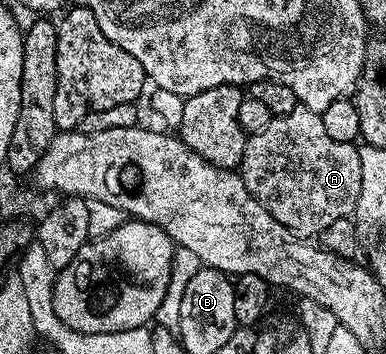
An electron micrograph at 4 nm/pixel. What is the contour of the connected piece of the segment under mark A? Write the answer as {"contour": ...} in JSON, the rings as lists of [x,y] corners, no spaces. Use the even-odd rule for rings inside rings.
{"contour":[[[302,105],[287,115],[287,121],[283,121],[283,115],[281,123],[272,118],[256,135],[248,138],[241,174],[243,184],[256,201],[278,223],[300,237],[318,237],[333,221],[348,218],[361,193],[359,147],[355,143],[333,141],[333,137],[325,133],[322,114]],[[301,125],[313,125],[313,131],[305,131],[313,135],[299,135]]]}

